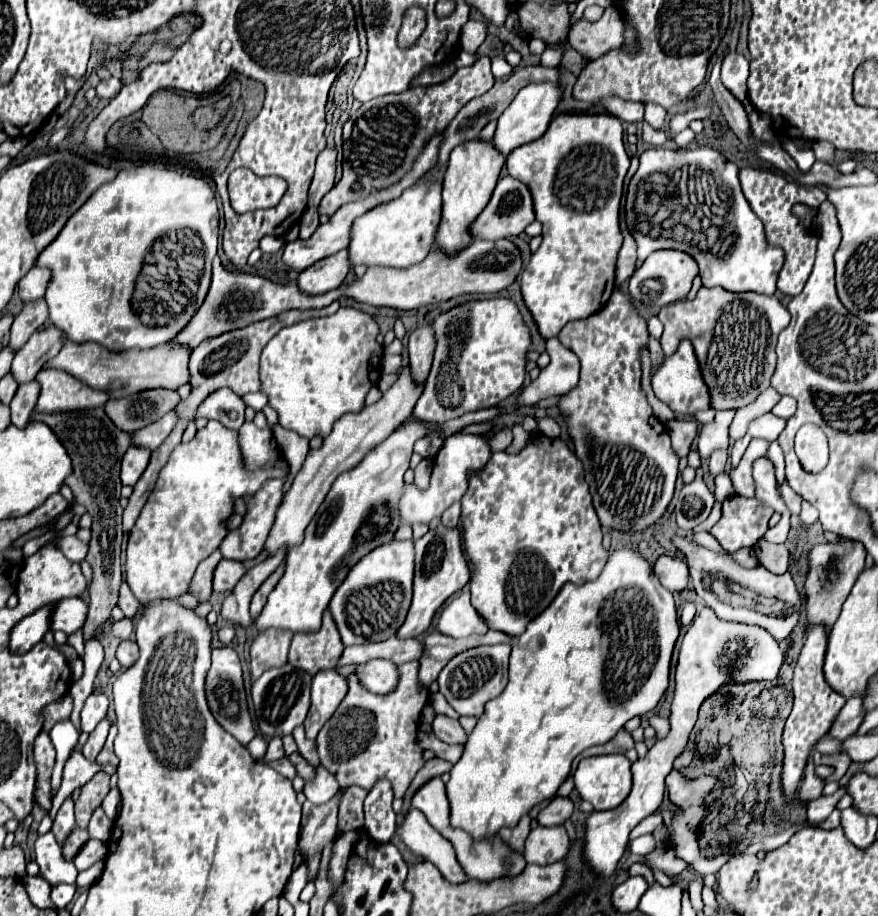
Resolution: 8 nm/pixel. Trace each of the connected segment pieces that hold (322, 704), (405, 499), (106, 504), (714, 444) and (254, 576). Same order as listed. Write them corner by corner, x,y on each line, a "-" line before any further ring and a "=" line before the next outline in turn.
335,668
321,670
311,684
311,708
305,720
305,734
315,740
321,726
331,718
335,708
347,694
347,678
343,678
=
457,434
447,438
439,454
433,458
429,486
423,490
417,484
403,484
403,494
399,498
399,516
403,524
429,524
433,518
439,518
451,504
459,502
467,486
467,470
481,470
489,460
489,446
483,436
477,434
=
103,408
93,410
77,410
77,412
61,412
61,414
33,414
31,420
41,420
49,424
65,448
73,458
73,476
69,476
67,486
73,490
75,500
87,508
87,514
93,518
91,526
91,542
87,560
93,566
93,582
89,584
89,614
83,626
85,640
97,636
97,630
111,618
111,608
117,604
117,590
121,584
121,568
119,568
119,552
121,552
121,514
123,508
119,504
121,498
121,458
125,450
131,446
131,434
119,430
=
719,410
715,414
715,422
705,424
699,432
699,454
701,460
707,460
715,450
727,450
729,448
729,424
733,420
737,410
=
279,550
275,556
269,556
265,562
247,570
247,574
237,582
237,586
223,600
221,618
229,620
229,622
235,622
243,628
249,628
253,624
251,614
249,614
251,598
257,592
257,588
267,580
267,576
281,564
283,558
285,558
285,550

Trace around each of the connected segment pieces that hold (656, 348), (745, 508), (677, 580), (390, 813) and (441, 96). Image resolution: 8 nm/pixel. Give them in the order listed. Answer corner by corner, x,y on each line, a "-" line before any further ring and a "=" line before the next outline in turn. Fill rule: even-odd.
649,335
648,337
648,347
651,353
651,377
653,376
655,370
659,367
663,360
663,351
658,339
653,338
=
733,496
723,502
723,516
711,528
711,534
719,544
735,552
739,548
753,548
769,529
769,520
774,510
757,498
=
661,554
655,564
653,564
653,572
657,574
657,578
661,580
661,584
671,590
671,592
679,592
687,586
687,578
689,578
689,568
685,566
683,560
669,556
669,554
=
385,780
377,782
377,786
373,786
365,800
364,830
379,842
389,840
396,829
396,813
392,808
392,802
393,790
=
487,54
479,56
475,64
459,68
449,80
433,84
433,86
417,86
409,88
401,94
385,94
379,98
373,98
365,102
343,126
343,178
323,196
318,207
320,215
332,216
343,204
357,202
373,194
375,190
385,190
387,186
397,184
413,166
415,158
419,156
417,152
423,150
425,142
429,142
433,136
441,134
449,122
457,116
457,112
473,98
485,94
493,86
493,74
491,74
491,58

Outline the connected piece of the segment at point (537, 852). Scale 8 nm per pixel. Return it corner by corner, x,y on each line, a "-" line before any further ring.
537,826
531,830
525,842
525,860
533,864
553,864
567,854
569,836
565,826

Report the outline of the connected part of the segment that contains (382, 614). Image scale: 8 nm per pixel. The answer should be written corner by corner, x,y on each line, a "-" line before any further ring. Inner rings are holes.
393,540
381,544
363,556
335,590
329,612
339,628
341,640
345,642
381,642
395,636
403,624
411,604
411,582
413,582
413,540

